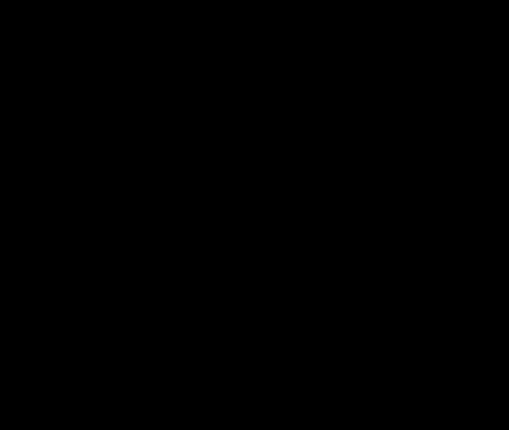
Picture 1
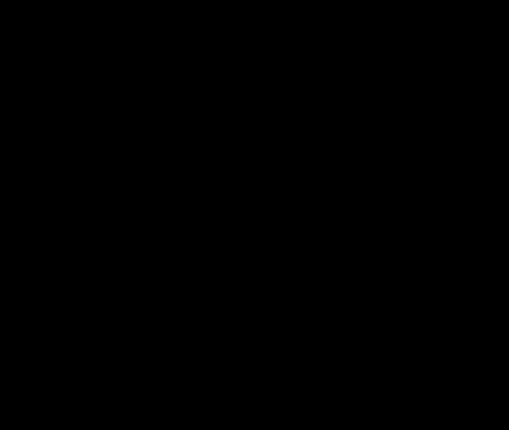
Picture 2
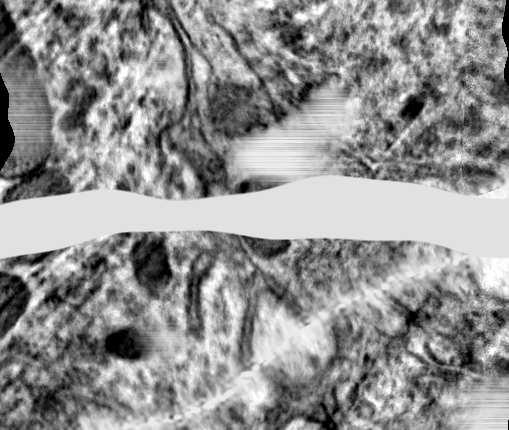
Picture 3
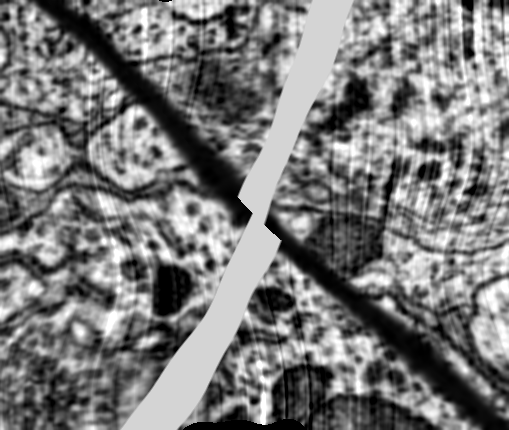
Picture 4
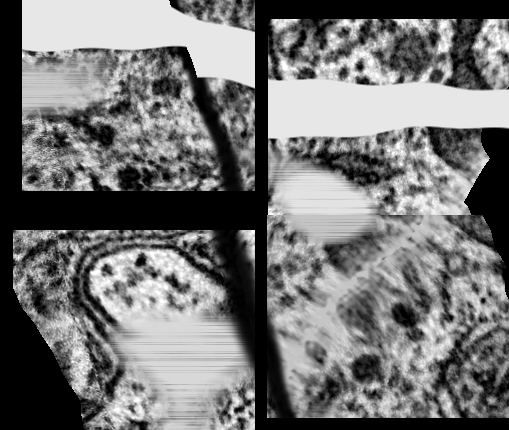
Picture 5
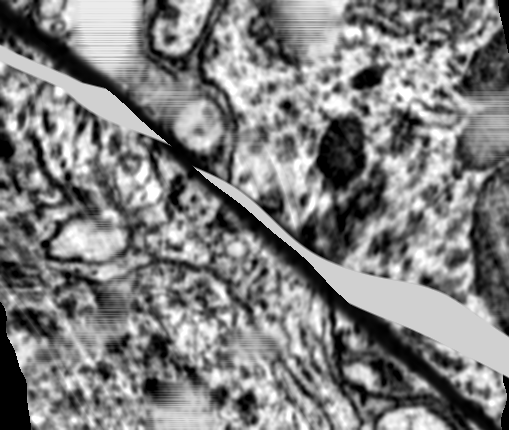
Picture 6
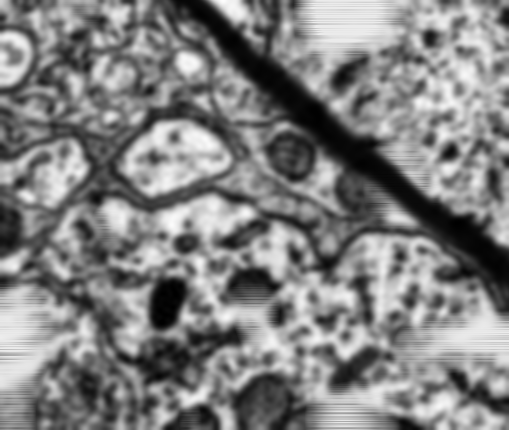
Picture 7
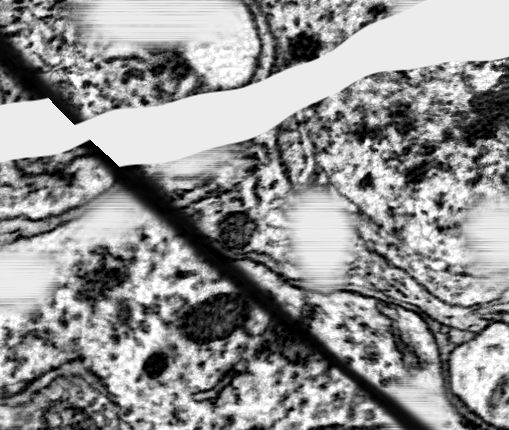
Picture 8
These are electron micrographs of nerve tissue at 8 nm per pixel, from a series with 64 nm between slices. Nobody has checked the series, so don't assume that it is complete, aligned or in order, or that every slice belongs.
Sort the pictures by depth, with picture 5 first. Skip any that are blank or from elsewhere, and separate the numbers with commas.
5, 8, 6, 3, 7, 4

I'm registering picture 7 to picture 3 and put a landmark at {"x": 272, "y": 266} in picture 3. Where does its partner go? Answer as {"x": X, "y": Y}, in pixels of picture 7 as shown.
{"x": 256, "y": 148}

